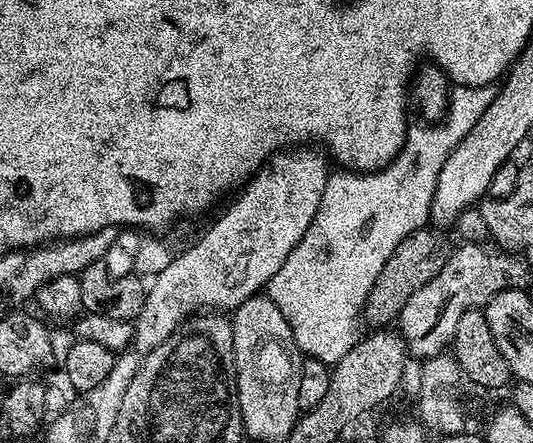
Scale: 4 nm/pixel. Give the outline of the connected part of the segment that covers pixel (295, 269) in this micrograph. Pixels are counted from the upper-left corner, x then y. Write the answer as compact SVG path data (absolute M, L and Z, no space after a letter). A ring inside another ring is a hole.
M488 86L453 87L448 101L448 113L444 119L425 123L425 128L409 127L402 150L392 159L392 163L376 172L336 170L329 175L328 185L322 190L318 214L314 214L314 222L310 222L310 230L306 230L298 246L290 250L290 258L282 266L282 270L274 274L266 289L266 295L272 299L274 306L282 310L282 318L290 322L294 342L305 357L321 360L323 364L331 366L339 362L356 345L356 341L362 335L360 324L362 325L364 303L374 282L378 282L378 274L382 274L382 266L386 266L390 254L394 254L402 238L429 223L432 195L434 186L438 184L442 162L446 162L454 146L458 146L458 142L462 142L462 138L470 134L470 126L474 126L474 122L482 118L493 97L493 89Z

